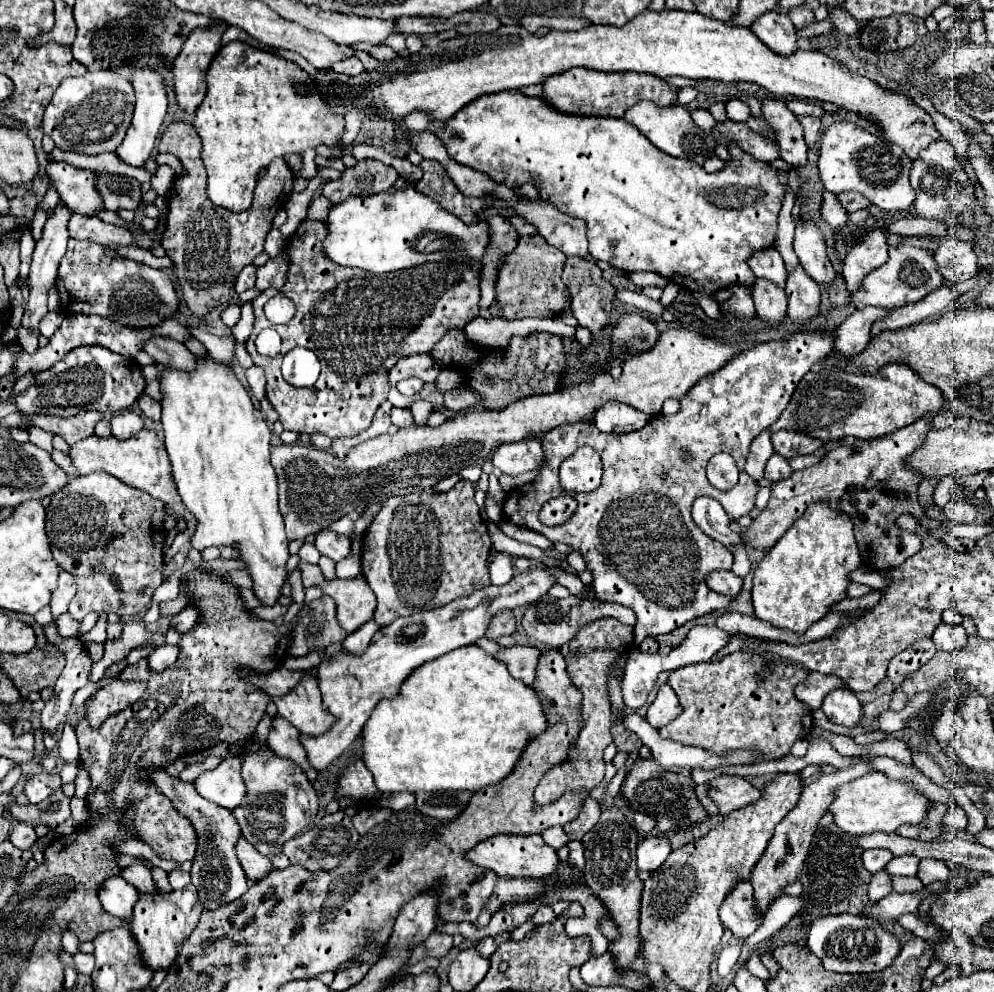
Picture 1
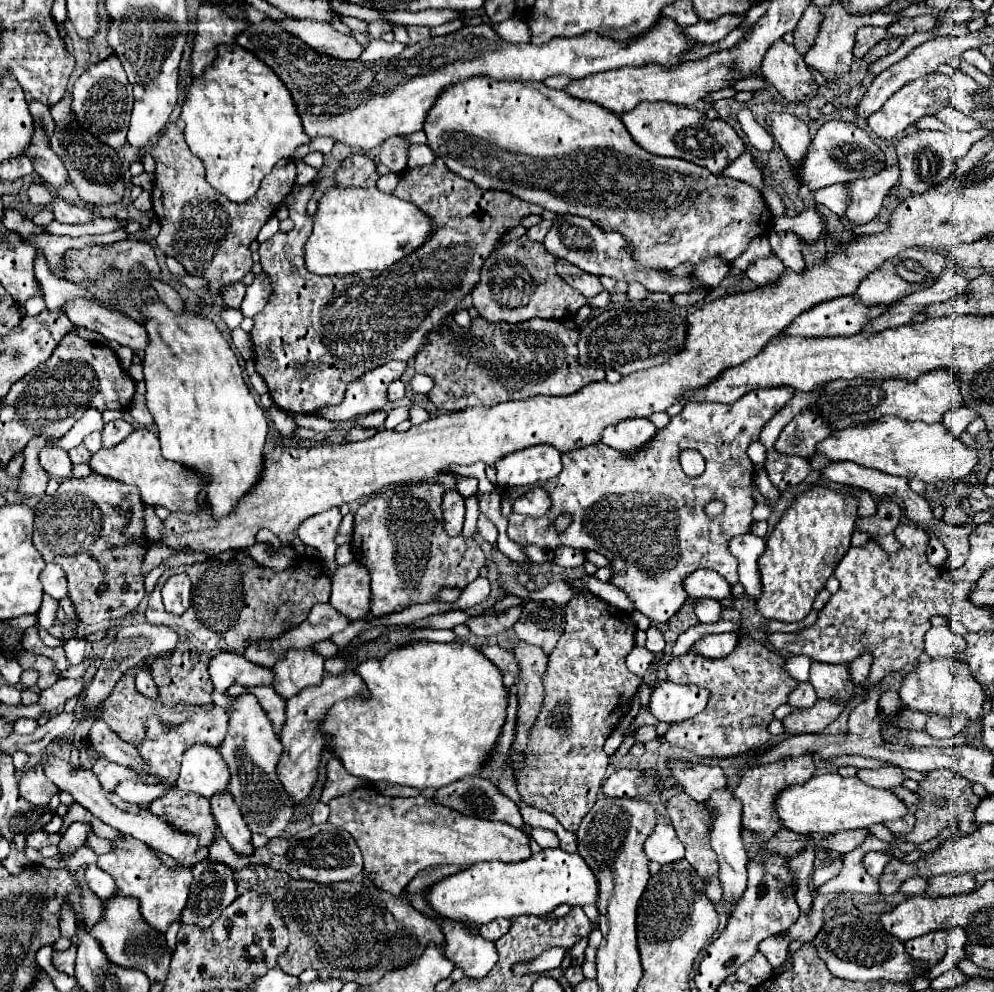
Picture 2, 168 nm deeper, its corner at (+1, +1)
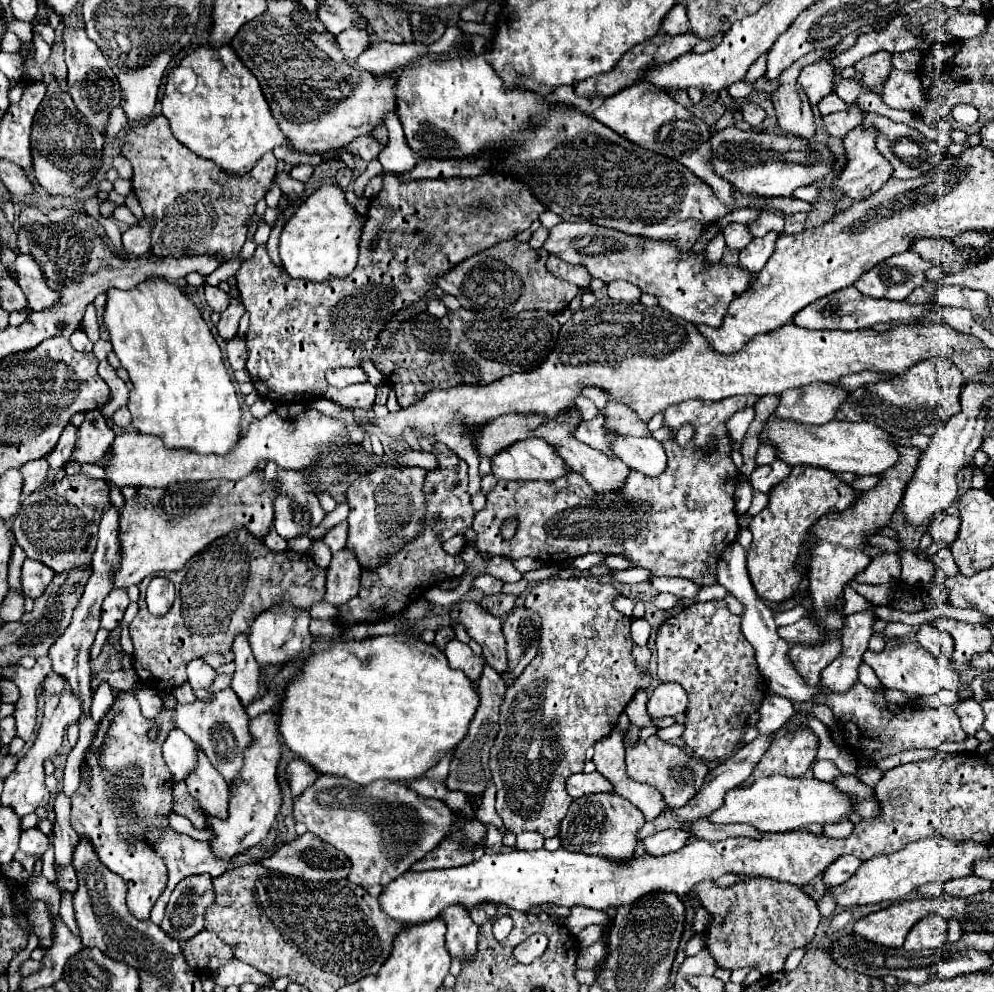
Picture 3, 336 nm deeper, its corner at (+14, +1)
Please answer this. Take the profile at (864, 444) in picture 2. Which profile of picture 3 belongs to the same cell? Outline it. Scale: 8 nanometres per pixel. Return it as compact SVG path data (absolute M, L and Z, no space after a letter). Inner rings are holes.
M770 417L760 439L770 439L774 445L778 445L778 457L790 465L822 467L830 469L832 473L850 471L856 475L880 475L894 467L900 457L898 439L868 421L850 423L836 419L824 425L798 425L792 421L776 421Z

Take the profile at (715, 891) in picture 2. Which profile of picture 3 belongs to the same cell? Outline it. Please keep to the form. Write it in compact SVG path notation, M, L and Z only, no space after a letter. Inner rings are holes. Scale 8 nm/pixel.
M764 877L750 879L750 881L744 881L744 883L736 883L736 885L730 885L730 887L724 887L724 889L722 889L722 887L718 887L718 885L714 883L714 879L710 879L710 881L702 881L702 883L694 885L694 891L690 891L690 893L688 893L688 897L690 897L690 899L698 899L698 901L700 901L700 905L704 905L704 907L710 911L712 921L710 921L710 927L706 929L706 933L708 933L708 947L706 947L706 949L708 949L710 954L714 959L716 959L718 967L728 969L728 971L742 969L742 967L750 967L750 965L754 965L754 968L763 976L782 971L782 967L784 967L784 961L786 961L788 953L790 953L792 949L796 949L796 947L804 947L806 943L810 943L810 941L812 941L812 937L814 937L816 925L818 925L818 921L820 921L820 911L818 911L818 907L816 907L816 901L814 901L812 897L808 897L806 893L802 893L802 889L800 889L800 887L796 887L796 885L786 885L786 883L782 883L782 881L780 881L780 883L778 883L778 881L770 881L770 879L764 879Z

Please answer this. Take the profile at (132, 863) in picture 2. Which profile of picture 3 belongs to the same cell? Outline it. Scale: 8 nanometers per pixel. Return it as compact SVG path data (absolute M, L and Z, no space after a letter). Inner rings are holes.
M138 683L124 691L124 695L112 705L108 715L100 721L98 733L84 757L92 771L92 783L80 785L80 789L70 797L72 827L80 837L86 837L94 845L94 853L102 865L120 875L128 885L128 909L138 919L148 919L156 899L164 893L168 883L168 871L164 861L144 843L144 831L148 825L168 825L168 813L172 805L172 775L162 757L162 743L170 729L176 729L170 721L170 709L178 705L176 697L164 699L164 711L154 719L146 719L140 711L135 692L146 687ZM152 725L160 727L156 741L148 741L146 731ZM124 771L134 771L134 775L124 775Z

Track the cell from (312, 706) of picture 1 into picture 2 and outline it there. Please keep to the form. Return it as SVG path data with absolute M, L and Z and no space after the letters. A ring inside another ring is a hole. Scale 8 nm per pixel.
M313 647L305 649L287 649L281 659L273 665L275 671L275 681L273 687L275 691L283 697L289 699L301 689L315 685L323 677L323 655L317 653Z

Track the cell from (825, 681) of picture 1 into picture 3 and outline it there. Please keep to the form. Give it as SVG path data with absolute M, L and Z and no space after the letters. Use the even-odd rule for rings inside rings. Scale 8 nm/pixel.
M770 695L768 699L764 699L762 707L760 707L760 721L758 721L758 731L760 733L772 733L776 729L780 729L792 715L794 715L794 703L786 697L778 697L778 695Z

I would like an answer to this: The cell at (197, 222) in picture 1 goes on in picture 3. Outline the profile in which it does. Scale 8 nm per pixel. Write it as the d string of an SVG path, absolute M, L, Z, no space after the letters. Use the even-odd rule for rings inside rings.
M156 115L148 121L148 125L136 125L126 135L126 141L122 145L122 155L132 161L134 167L134 193L144 209L144 215L148 221L154 221L152 227L152 253L158 257L192 257L192 255L216 255L222 257L222 261L232 261L246 237L250 219L254 215L254 205L266 195L270 189L274 177L276 177L276 157L274 153L266 153L258 165L246 173L244 177L228 177L218 165L214 165L208 159L202 159L194 155L190 149L186 149L182 143L178 143L170 131L170 125L164 115Z

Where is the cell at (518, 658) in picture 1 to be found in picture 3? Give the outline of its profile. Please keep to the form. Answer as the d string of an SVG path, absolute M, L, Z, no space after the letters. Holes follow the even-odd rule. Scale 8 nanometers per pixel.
M452 639L452 641L446 643L444 653L446 653L452 669L462 669L472 681L480 679L486 661L484 661L482 655L476 655L466 643L462 643L458 639Z

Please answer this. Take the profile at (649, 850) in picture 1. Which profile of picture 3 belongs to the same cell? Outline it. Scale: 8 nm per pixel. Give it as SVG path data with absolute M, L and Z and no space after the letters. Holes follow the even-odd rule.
M666 829L666 831L658 831L658 833L644 837L642 843L644 843L644 849L648 855L662 857L666 853L674 853L674 851L682 849L688 843L688 833L684 833L680 829Z

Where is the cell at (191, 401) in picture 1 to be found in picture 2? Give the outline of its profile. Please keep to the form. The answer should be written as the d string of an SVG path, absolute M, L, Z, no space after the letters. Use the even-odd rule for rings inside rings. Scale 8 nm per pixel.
M159 297L147 299L139 307L139 313L143 317L141 325L147 331L143 359L143 375L147 383L145 401L159 431L163 457L209 475L211 481L205 487L205 499L211 503L215 517L225 517L235 507L235 501L255 485L263 471L263 445L267 439L265 413L249 393L233 349L211 319L189 311L187 307L183 307L181 313L175 313Z

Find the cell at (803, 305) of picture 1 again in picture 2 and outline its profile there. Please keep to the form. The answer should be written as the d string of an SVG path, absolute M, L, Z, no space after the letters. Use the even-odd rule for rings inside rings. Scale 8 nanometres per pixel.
M771 231L769 243L771 243L773 253L783 261L785 267L793 271L801 271L805 267L803 253L801 253L801 241L793 231L781 231L781 233Z

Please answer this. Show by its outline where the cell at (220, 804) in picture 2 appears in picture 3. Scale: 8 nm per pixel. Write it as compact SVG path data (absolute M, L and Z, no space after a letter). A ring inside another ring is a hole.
M198 749L198 767L186 779L190 795L200 803L204 813L212 817L226 817L230 789L222 775L210 765L206 755Z

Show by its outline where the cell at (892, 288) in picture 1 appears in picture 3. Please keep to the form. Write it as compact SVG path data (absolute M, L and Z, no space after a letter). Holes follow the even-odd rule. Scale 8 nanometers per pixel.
M906 251L902 255L892 255L866 271L854 287L868 297L904 301L914 289L922 287L930 267L932 265L926 259L920 259L918 253Z

